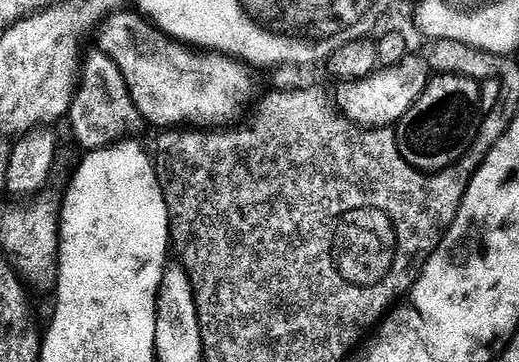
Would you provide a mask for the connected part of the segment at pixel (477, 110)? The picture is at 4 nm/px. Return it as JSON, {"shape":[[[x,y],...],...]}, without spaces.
{"shape":[[[435,75],[400,121],[400,143],[404,158],[421,172],[433,174],[451,168],[466,157],[482,128],[484,113],[481,83],[469,75],[457,75]]]}

